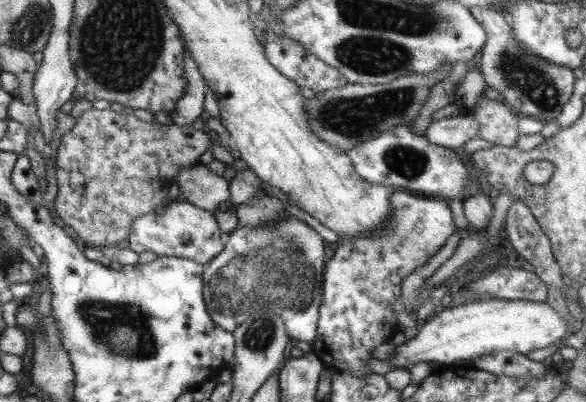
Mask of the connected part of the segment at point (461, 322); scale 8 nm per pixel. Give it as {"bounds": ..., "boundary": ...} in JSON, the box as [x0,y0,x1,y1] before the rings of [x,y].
{"bounds":[385,299,569,366],"boundary":[[[479,299],[457,306],[441,306],[431,319],[420,320],[413,338],[395,345],[395,358],[385,361],[399,366],[417,361],[454,365],[458,361],[470,362],[492,351],[515,352],[525,356],[532,349],[543,349],[569,333],[561,317],[546,302]]]}

